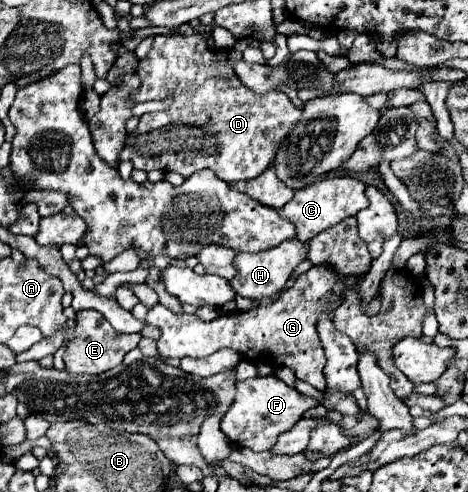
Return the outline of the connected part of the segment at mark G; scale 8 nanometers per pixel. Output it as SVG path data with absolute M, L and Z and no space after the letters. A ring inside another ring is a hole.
M314 265L304 274L301 274L295 284L283 292L273 304L257 306L247 312L227 312L217 316L211 322L201 320L195 314L175 314L169 308L157 304L149 310L147 322L161 330L161 338L157 342L159 354L169 358L207 358L221 348L231 348L241 354L251 364L269 364L273 368L291 368L295 370L297 380L309 382L317 390L324 392L326 381L323 374L327 359L321 340L317 336L315 324L321 310L335 309L339 302L343 302L344 294L351 284L351 276L337 272L331 266ZM337 276L343 276L343 290L334 296L332 290L337 282Z

